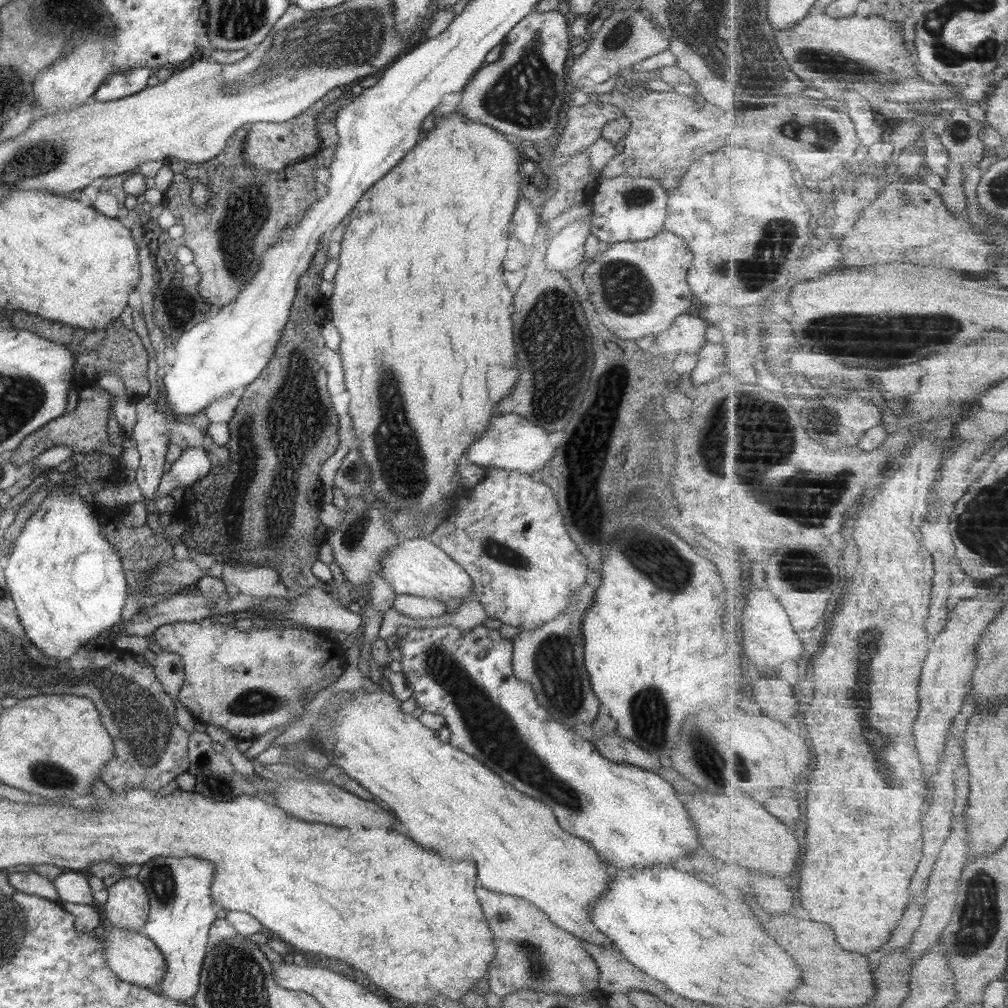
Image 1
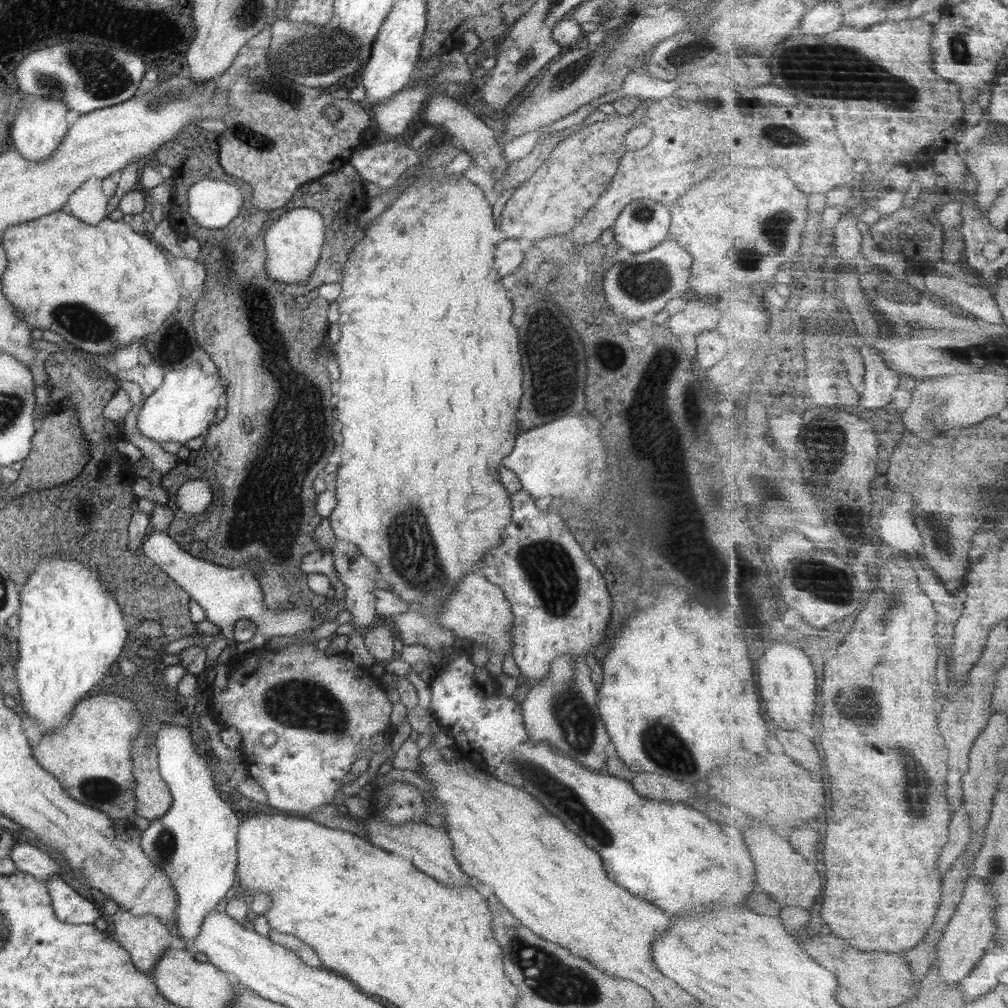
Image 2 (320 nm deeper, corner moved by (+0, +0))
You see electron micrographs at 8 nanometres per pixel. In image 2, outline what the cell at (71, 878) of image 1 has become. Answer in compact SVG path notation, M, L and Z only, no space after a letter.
M13 843L8 852L9 860L14 862L17 871L34 876L38 881L45 882L51 875L59 876L61 869L47 853L42 852L28 843Z

